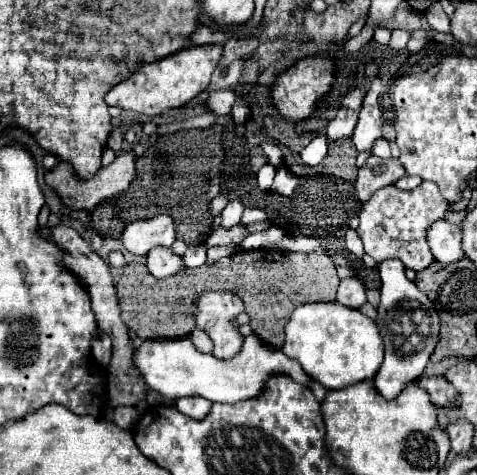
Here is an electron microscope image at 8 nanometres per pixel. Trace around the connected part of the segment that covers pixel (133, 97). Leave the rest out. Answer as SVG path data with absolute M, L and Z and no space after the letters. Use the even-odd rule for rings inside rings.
M219 44L193 46L187 50L181 50L179 54L165 56L159 62L143 64L127 80L119 82L107 92L107 104L123 108L123 110L147 114L147 116L157 116L171 108L179 108L207 88L221 54L223 54L223 48Z

